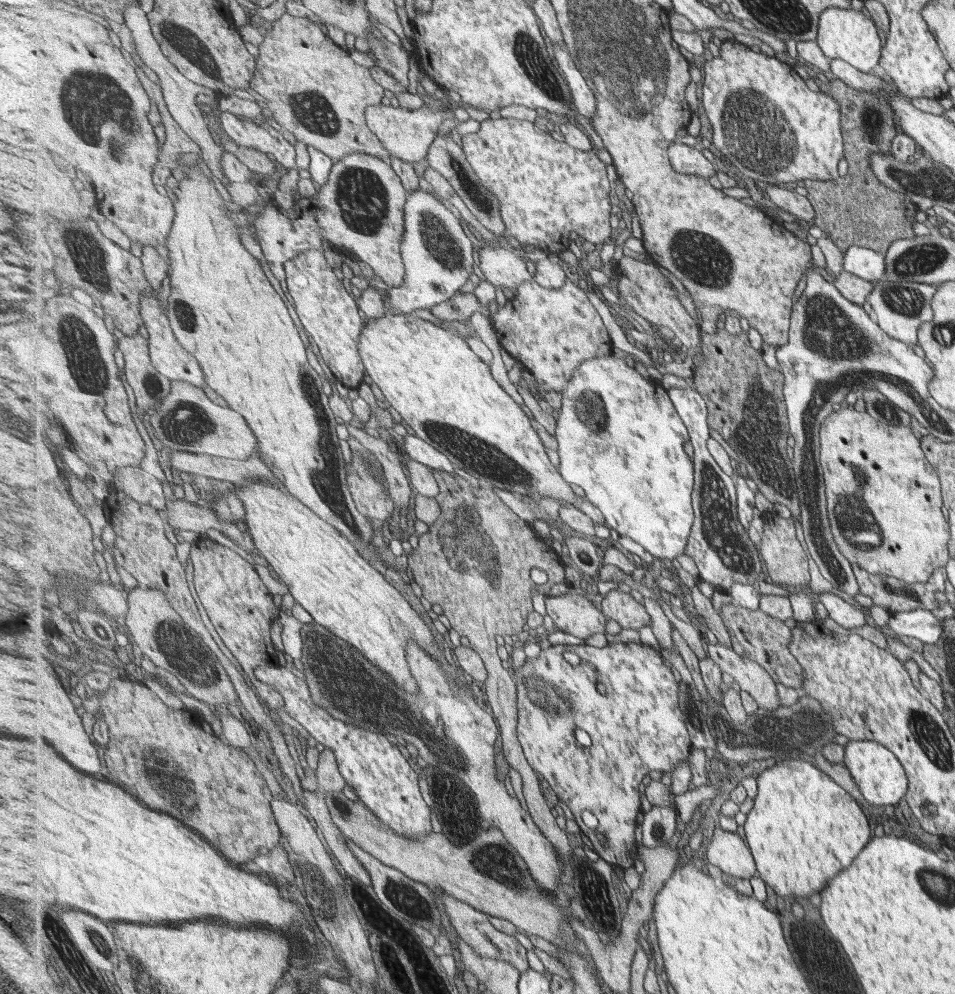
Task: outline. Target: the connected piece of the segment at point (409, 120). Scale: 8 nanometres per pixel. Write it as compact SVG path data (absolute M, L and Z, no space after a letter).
M428 102L420 109L414 110L380 103L368 107L366 116L370 128L382 139L391 155L402 157L414 164L422 160L429 162L429 153L439 136L440 126L446 118L450 118L450 112L440 112L434 102Z

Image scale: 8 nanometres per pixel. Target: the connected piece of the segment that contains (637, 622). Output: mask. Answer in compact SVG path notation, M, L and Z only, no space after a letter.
M612 589L605 596L602 606L606 616L616 619L624 629L640 631L642 628L654 626L646 606L628 592Z

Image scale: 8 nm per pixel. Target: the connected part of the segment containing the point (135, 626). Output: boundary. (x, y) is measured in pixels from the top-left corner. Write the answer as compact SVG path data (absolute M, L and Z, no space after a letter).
M138 585L131 590L129 604L130 613L124 624L133 635L133 648L140 649L158 667L164 667L178 676L189 693L200 701L233 709L237 701L241 702L220 660L214 658L210 648L203 644L201 636L183 623L182 614L174 610L164 590Z

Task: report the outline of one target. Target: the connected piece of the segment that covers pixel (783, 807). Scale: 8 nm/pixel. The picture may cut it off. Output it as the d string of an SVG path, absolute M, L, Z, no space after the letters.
M778 759L776 765L759 775L759 786L759 795L747 817L746 839L753 849L761 878L780 896L810 898L823 892L838 874L854 865L873 840L870 818L858 799L813 762Z

